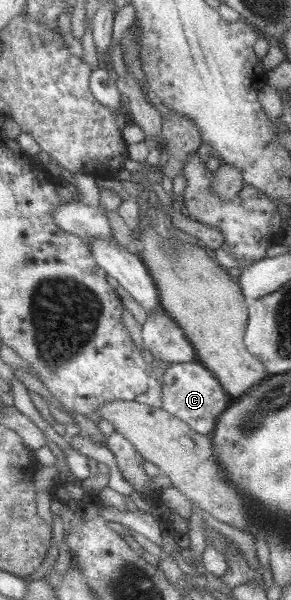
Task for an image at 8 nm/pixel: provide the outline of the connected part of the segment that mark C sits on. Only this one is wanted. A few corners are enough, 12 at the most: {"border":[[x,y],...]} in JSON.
{"border":[[197,361],[163,372],[159,406],[210,435],[232,398]]}

